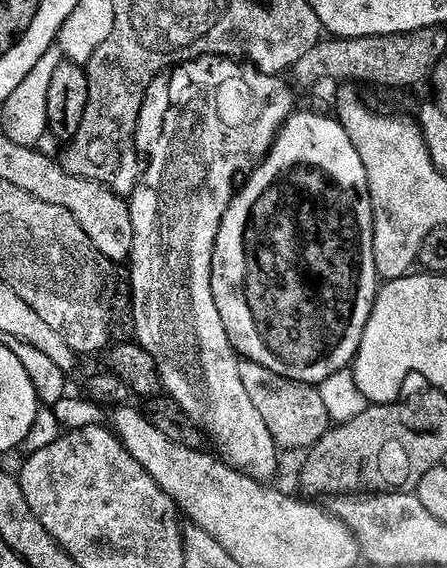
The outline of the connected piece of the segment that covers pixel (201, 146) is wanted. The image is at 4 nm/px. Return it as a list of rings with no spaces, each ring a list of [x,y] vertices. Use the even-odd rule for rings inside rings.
[[[198,54],[196,58],[189,59],[186,63],[171,68],[170,71],[169,68],[162,70],[160,75],[154,77],[151,85],[145,91],[143,109],[139,113],[139,121],[137,122],[137,150],[143,156],[143,170],[141,178],[137,180],[137,188],[127,199],[131,213],[131,225],[133,226],[133,254],[131,256],[133,272],[130,273],[129,279],[133,282],[133,327],[137,330],[135,339],[154,358],[160,386],[163,388],[164,394],[177,402],[179,409],[183,409],[186,420],[208,442],[210,439],[217,446],[215,451],[221,460],[229,467],[234,467],[236,471],[242,471],[247,477],[273,481],[277,475],[279,448],[275,437],[271,437],[271,429],[267,429],[263,416],[255,410],[251,396],[248,395],[247,388],[243,386],[243,380],[239,378],[239,365],[242,360],[233,350],[231,341],[227,337],[227,329],[223,329],[223,317],[219,317],[219,309],[215,305],[215,297],[211,293],[211,269],[213,268],[215,241],[219,237],[221,222],[235,194],[233,182],[236,181],[240,171],[252,172],[253,168],[262,163],[266,155],[273,150],[273,143],[277,139],[278,133],[285,126],[289,116],[294,114],[293,93],[295,91],[289,83],[288,85],[284,83],[284,78],[276,75],[265,75],[252,65],[244,67],[243,64],[237,63],[241,61],[236,58],[211,54]]]

